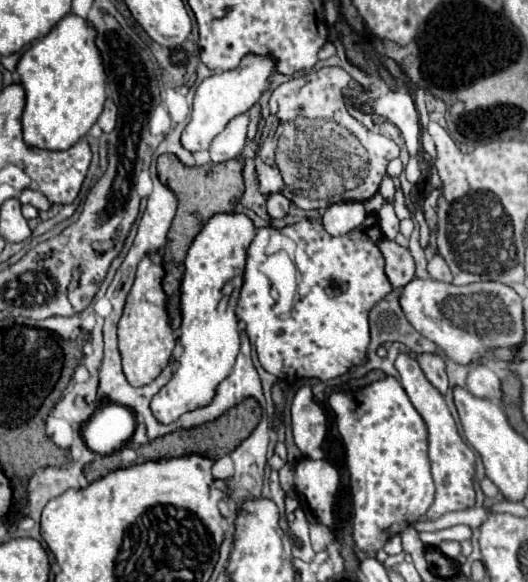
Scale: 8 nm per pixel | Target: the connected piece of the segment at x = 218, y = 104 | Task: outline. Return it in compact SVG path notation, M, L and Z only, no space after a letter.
M245 56L241 64L235 70L227 70L223 74L213 74L205 78L195 92L193 100L193 114L191 122L185 126L181 134L181 146L189 152L199 152L207 150L211 140L227 126L229 120L233 120L239 114L245 114L257 100L259 96L269 88L269 76L273 74L273 60L267 56Z

